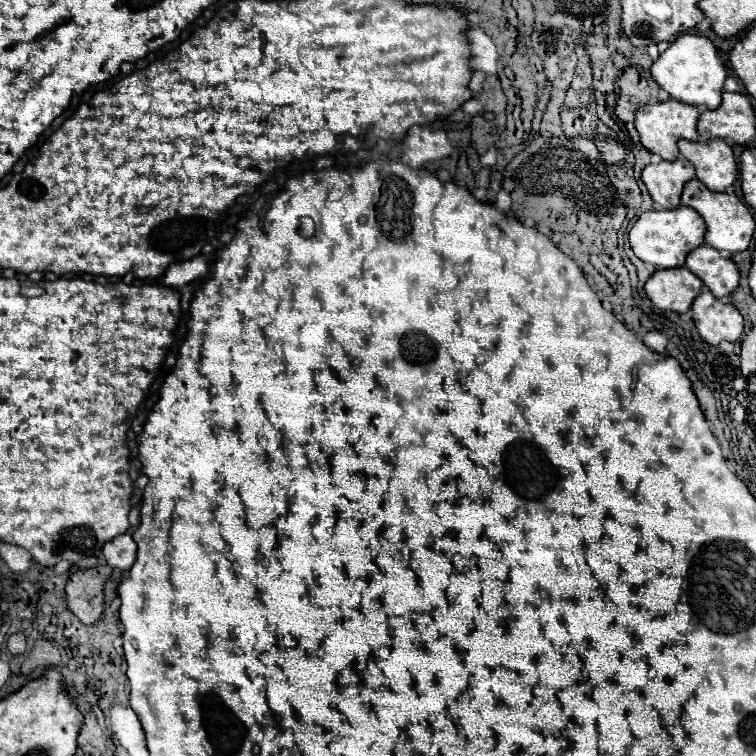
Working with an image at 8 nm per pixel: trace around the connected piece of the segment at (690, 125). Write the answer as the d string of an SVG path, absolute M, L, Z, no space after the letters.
M676 99L670 101L662 101L656 105L642 105L636 109L636 131L640 135L640 143L650 151L660 155L662 159L676 159L678 157L678 147L676 141L678 139L688 139L688 141L696 141L698 133L696 133L696 121L698 121L698 107L696 105L688 105L688 103L680 103Z

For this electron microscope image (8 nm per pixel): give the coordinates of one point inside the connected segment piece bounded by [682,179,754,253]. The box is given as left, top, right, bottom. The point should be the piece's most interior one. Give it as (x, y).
(729, 224)

